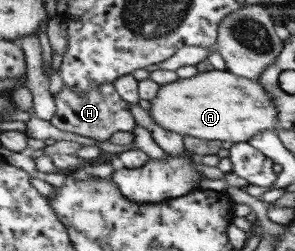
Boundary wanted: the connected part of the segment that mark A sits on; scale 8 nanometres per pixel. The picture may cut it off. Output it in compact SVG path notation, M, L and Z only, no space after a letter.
M200 70L189 78L162 84L149 102L147 115L154 123L175 134L203 140L247 142L262 130L279 130L277 111L256 81L235 76L226 70Z

